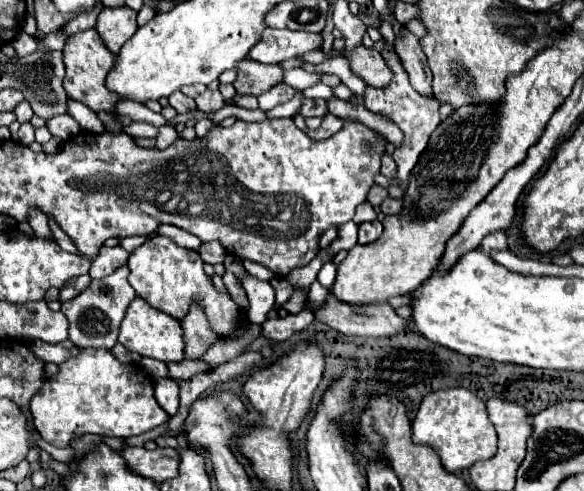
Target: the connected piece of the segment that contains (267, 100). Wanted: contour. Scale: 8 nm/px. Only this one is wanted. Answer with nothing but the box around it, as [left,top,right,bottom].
[259,82,295,110]

